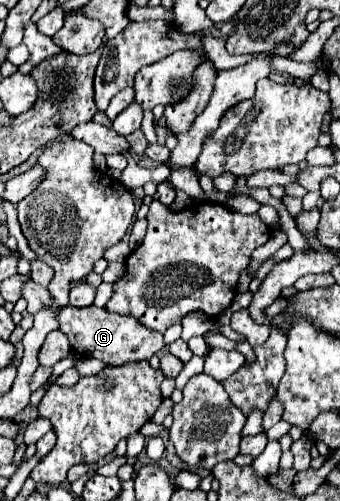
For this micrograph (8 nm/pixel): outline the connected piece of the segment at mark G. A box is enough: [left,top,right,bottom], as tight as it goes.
[58,306,164,366]

